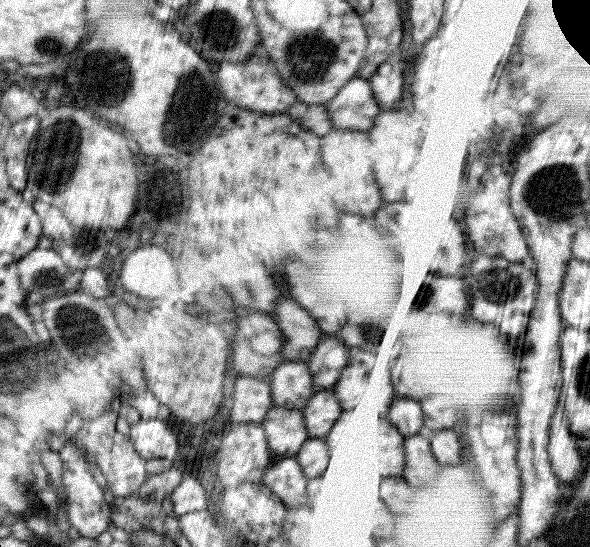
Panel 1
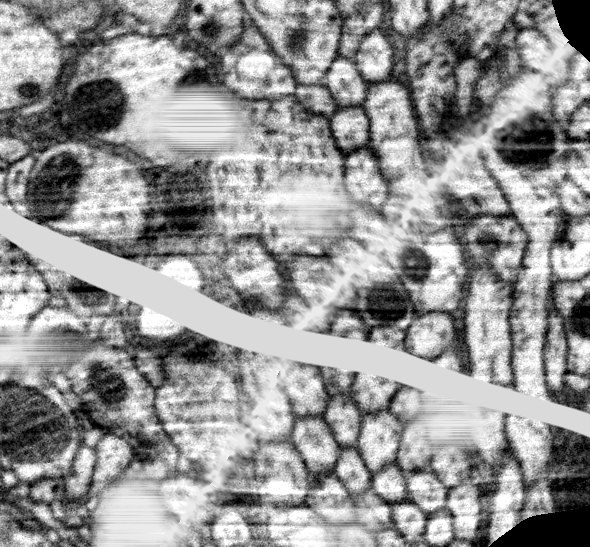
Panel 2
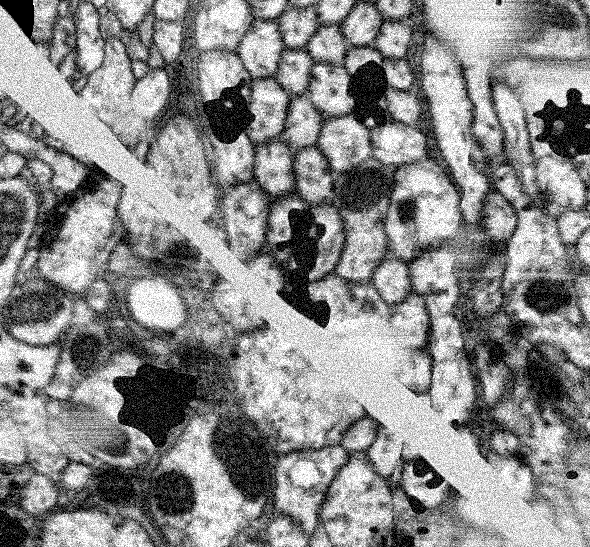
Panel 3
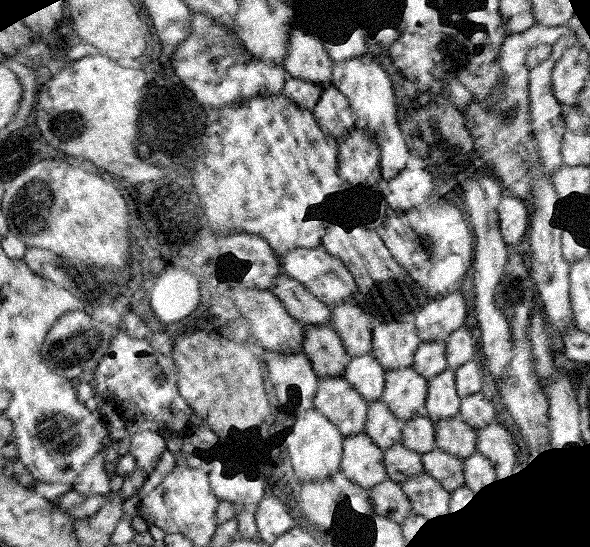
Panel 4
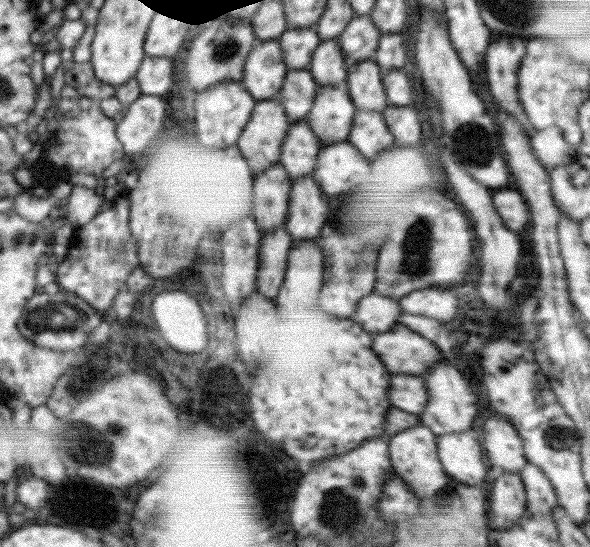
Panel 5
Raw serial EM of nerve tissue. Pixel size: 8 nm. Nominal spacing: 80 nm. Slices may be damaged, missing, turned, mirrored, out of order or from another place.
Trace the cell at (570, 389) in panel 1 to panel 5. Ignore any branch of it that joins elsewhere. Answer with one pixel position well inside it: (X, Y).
(549, 86)

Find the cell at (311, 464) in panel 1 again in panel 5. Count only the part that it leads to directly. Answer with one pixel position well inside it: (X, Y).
(295, 92)

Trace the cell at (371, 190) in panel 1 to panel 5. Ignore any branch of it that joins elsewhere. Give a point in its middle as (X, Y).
(403, 352)

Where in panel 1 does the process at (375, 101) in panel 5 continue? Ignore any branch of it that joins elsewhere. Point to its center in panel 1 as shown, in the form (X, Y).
(421, 465)

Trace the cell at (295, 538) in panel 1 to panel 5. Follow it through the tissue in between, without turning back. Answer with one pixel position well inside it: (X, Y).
(267, 22)

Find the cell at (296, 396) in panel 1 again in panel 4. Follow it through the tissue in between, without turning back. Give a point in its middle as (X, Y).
(327, 355)

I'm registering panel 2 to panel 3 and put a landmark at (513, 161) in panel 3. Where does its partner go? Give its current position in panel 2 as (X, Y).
(543, 296)

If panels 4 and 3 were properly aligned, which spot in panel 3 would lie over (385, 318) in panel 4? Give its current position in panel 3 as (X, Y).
(349, 177)

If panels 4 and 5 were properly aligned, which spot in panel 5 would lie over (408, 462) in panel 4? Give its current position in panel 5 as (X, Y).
(305, 36)

